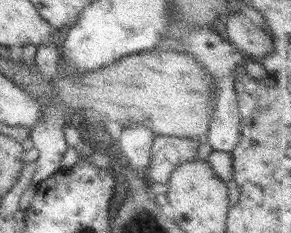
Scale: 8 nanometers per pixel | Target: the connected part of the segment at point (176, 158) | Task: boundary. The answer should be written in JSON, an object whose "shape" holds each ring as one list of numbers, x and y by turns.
{"shape":[[154,136,150,146,147,183,167,184,168,177,178,165,196,159,199,142,183,137]]}

